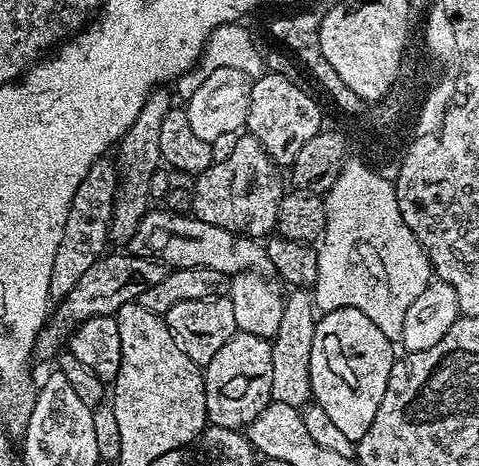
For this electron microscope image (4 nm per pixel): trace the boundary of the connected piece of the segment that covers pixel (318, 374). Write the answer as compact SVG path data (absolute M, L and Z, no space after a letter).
M354 307L326 311L317 319L315 341L311 341L309 366L313 390L311 399L316 406L323 409L323 413L327 413L327 417L331 417L335 429L339 429L339 433L343 433L343 437L347 437L347 441L355 445L361 440L363 433L367 433L371 421L375 421L379 401L383 401L383 393L387 389L387 377L391 377L395 358L393 347L395 347L394 340L388 339L383 329L379 329L379 325L375 325L375 321L367 317L367 313L359 313L359 309Z

